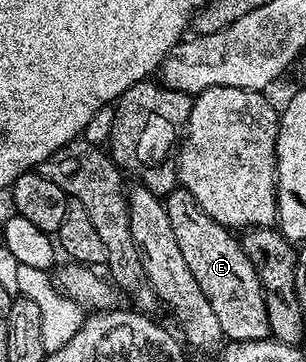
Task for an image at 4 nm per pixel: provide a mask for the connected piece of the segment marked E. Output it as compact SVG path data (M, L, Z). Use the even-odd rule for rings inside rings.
M182 185L176 186L175 190L166 196L165 206L169 213L169 221L173 225L173 237L177 237L177 245L181 245L181 257L185 257L185 265L189 265L197 285L201 285L201 293L205 293L209 305L213 305L213 313L221 325L224 336L237 343L268 338L271 335L271 326L265 307L263 286L255 266L251 264L249 257L245 257L242 242L236 236L234 239L231 236L234 234L228 228L210 219L197 205L193 193L189 193Z

